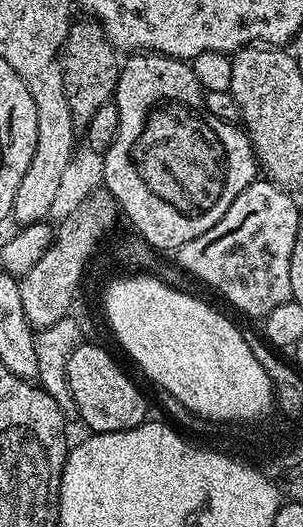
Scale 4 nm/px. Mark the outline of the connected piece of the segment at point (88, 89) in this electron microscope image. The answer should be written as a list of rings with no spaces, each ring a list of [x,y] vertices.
[[[82,16],[79,22],[77,19],[70,23],[70,35],[66,37],[66,44],[62,47],[61,60],[64,96],[68,96],[72,121],[84,124],[92,120],[92,115],[96,113],[96,108],[100,108],[100,104],[113,99],[114,92],[118,89],[119,55],[97,21]]]

